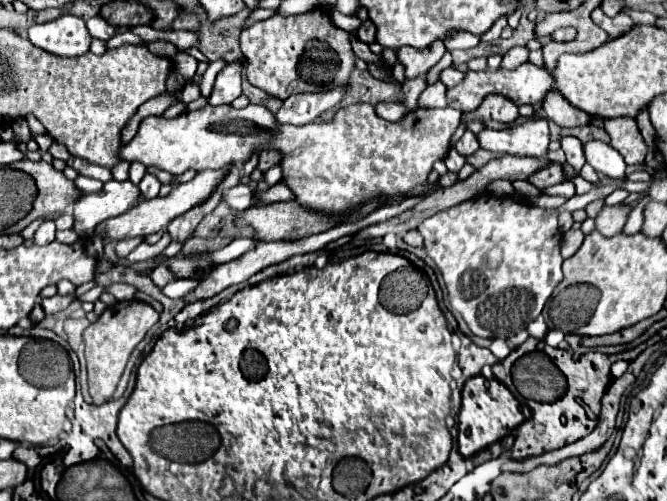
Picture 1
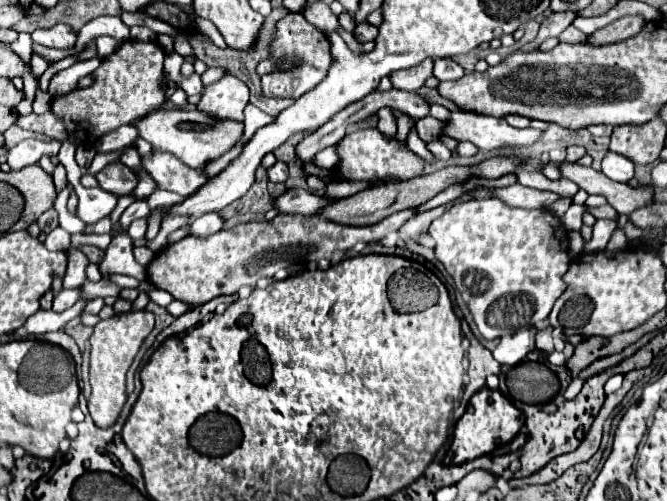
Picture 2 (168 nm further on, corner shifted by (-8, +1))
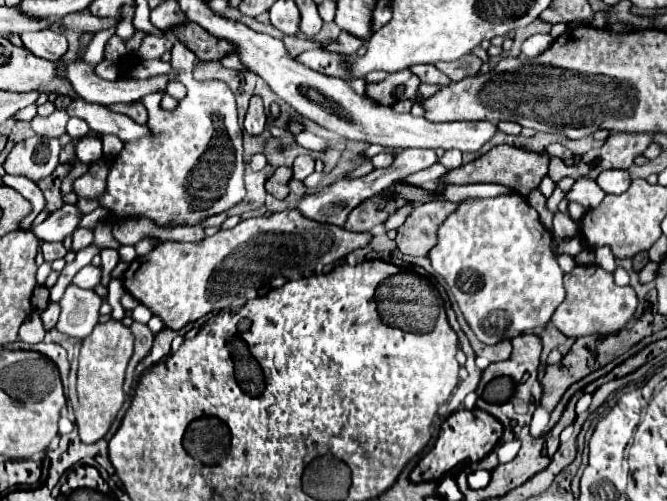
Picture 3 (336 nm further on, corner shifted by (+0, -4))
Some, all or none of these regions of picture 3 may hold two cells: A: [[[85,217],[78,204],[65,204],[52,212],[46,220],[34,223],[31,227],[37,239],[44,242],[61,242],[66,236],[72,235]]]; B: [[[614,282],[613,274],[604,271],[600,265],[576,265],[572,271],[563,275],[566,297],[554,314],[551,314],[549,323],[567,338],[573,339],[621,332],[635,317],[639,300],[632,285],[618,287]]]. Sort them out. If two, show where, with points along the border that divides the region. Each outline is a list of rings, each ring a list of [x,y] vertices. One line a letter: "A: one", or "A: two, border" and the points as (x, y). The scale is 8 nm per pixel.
A: one
B: one

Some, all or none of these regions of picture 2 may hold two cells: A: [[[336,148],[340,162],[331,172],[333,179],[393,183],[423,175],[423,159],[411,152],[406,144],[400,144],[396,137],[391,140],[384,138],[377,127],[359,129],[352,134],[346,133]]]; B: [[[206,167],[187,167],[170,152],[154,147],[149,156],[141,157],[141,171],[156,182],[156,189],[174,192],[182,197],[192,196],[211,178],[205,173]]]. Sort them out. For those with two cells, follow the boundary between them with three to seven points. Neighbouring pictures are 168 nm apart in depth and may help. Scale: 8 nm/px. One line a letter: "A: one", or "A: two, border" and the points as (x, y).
A: one
B: one

